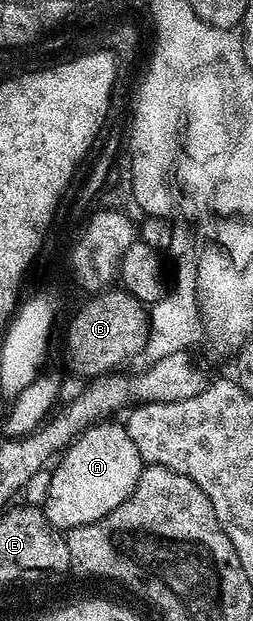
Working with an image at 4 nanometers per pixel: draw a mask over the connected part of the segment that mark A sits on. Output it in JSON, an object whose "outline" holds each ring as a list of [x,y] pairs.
{"outline":[[[99,422],[87,428],[53,465],[44,505],[53,528],[69,530],[96,522],[116,510],[116,506],[137,488],[144,465],[136,450],[136,442],[128,438],[125,423],[110,423],[114,422]]]}

